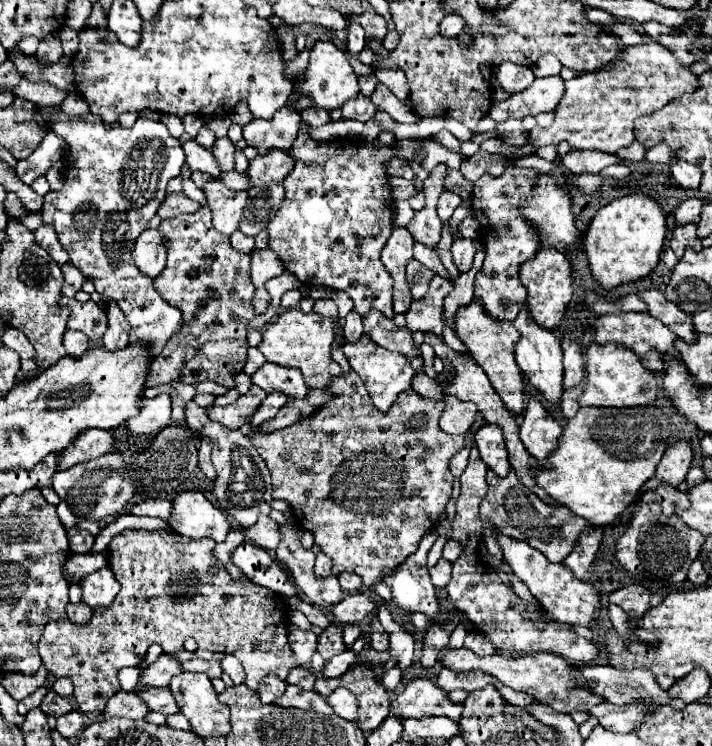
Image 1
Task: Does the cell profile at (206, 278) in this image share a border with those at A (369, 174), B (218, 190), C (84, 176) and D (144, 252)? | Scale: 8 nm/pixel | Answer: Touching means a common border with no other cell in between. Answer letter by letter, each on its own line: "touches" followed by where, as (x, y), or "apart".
A: touches (294, 275)
B: touches (213, 223)
C: touches (173, 306)
D: touches (165, 252)

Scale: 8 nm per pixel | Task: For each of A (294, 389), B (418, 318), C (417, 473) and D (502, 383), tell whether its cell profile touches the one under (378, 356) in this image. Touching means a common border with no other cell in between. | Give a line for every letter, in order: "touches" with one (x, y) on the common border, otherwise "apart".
A: apart
B: apart
C: touches (368, 394)
D: apart

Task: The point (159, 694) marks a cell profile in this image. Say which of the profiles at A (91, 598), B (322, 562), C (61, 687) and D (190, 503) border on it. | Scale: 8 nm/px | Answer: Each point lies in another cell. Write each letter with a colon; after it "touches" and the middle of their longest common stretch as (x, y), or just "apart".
A: apart
B: apart
C: apart
D: apart

